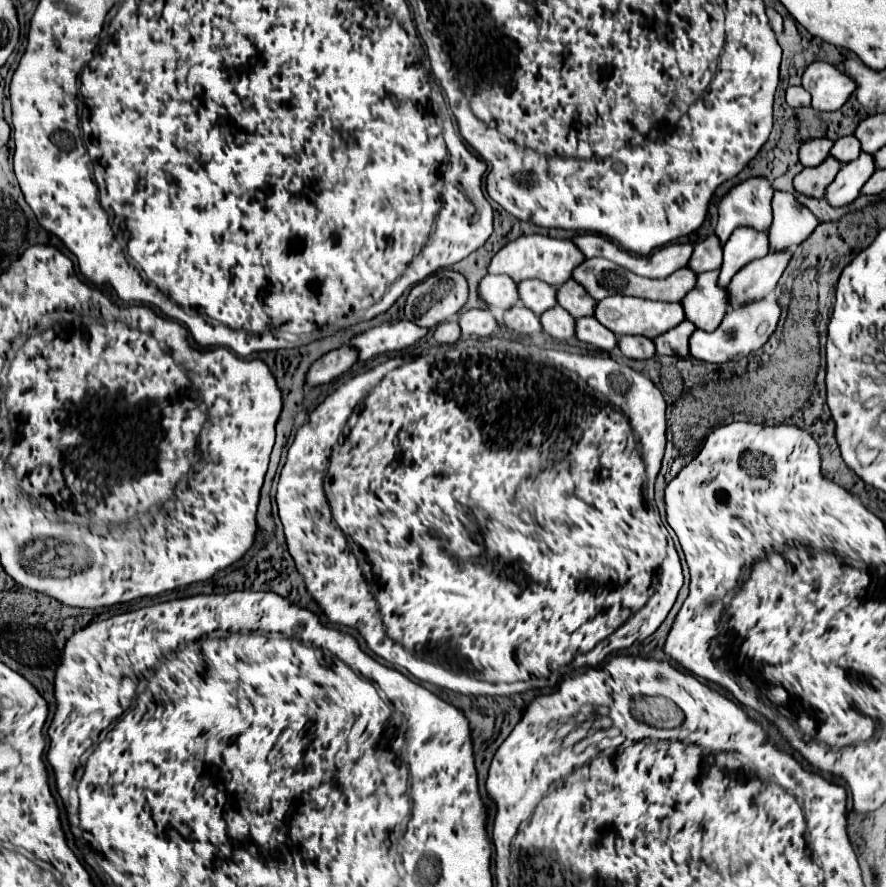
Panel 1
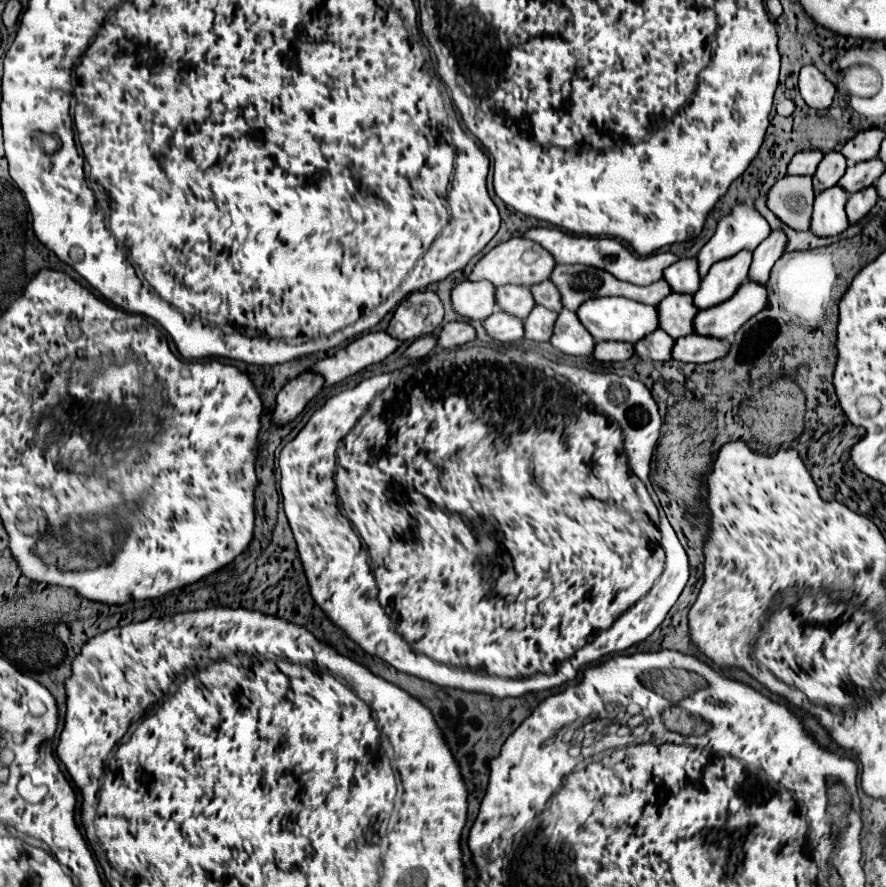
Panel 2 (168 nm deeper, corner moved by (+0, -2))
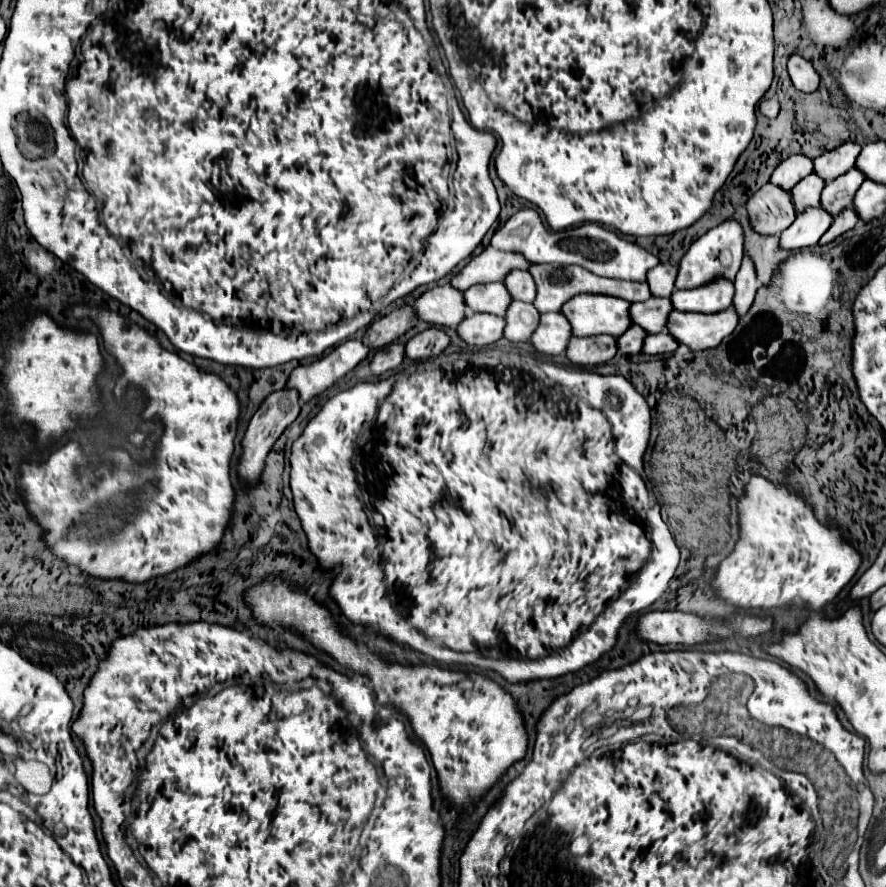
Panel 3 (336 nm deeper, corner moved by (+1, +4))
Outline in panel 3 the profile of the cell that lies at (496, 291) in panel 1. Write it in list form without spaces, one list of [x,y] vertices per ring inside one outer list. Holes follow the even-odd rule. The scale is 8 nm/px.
[[[451,284],[435,286],[415,302],[419,320],[433,326],[457,326],[467,316],[467,304],[461,290]]]

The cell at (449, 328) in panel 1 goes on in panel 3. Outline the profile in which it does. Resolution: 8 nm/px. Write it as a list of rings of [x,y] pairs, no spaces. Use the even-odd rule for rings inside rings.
[[[393,342],[393,344],[383,346],[381,350],[375,352],[375,356],[371,360],[371,372],[373,374],[383,374],[387,370],[397,368],[403,360],[405,360],[405,344]]]

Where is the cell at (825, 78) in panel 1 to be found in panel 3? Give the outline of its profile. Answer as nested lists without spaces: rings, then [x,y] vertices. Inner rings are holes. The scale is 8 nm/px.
[[[793,54],[793,56],[789,58],[787,70],[789,70],[791,82],[793,82],[793,86],[795,86],[797,90],[807,92],[807,94],[817,92],[821,80],[819,80],[819,74],[815,72],[815,68],[813,68],[813,64],[811,64],[809,60]]]

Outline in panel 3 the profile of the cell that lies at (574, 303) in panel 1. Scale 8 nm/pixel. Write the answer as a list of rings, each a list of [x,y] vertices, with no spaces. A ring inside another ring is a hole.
[[[523,270],[509,272],[505,278],[505,286],[509,288],[509,292],[513,294],[515,300],[523,300],[523,302],[535,300],[537,288],[535,288],[535,280],[529,272],[523,272]]]

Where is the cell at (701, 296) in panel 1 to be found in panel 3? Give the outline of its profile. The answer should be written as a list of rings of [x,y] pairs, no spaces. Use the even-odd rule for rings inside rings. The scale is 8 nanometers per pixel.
[[[653,296],[645,302],[633,304],[633,324],[639,324],[649,334],[657,334],[667,328],[671,312],[673,312],[671,298]]]

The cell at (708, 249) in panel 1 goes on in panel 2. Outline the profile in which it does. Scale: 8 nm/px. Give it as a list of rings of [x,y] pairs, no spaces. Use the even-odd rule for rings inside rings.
[[[696,258],[678,260],[676,264],[666,268],[662,278],[666,278],[672,292],[678,292],[678,294],[694,294],[702,280],[696,270]]]

